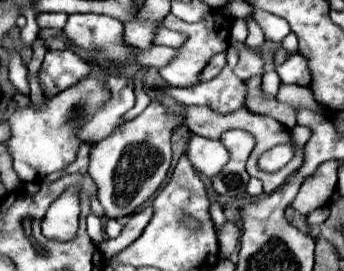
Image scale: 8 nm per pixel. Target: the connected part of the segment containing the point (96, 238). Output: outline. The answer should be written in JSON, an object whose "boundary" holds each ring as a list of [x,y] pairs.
{"boundary":[[[90,213],[86,218],[87,233],[92,239],[92,242],[96,245],[99,245],[102,241],[106,239],[104,233],[104,227],[101,222],[101,219],[96,216],[94,213]]]}

